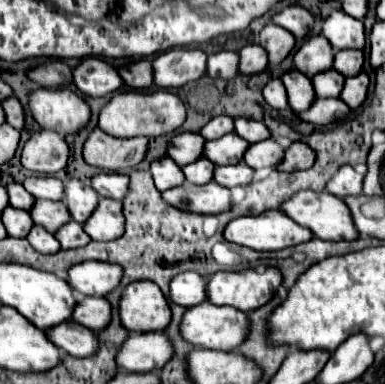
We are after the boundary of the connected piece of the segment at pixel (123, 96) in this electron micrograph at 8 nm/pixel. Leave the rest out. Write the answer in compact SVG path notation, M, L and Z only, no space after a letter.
M119 90L99 112L99 126L111 136L131 138L131 136L161 136L177 130L185 122L185 106L179 96L167 90Z

